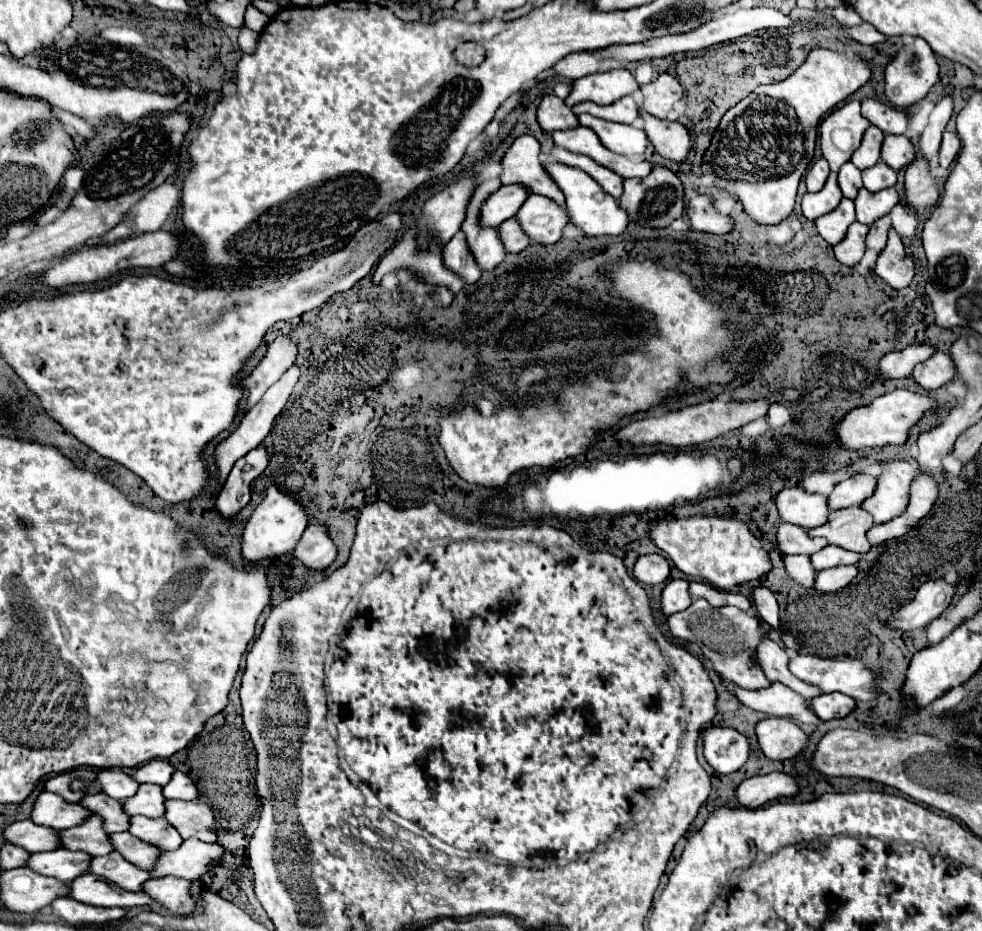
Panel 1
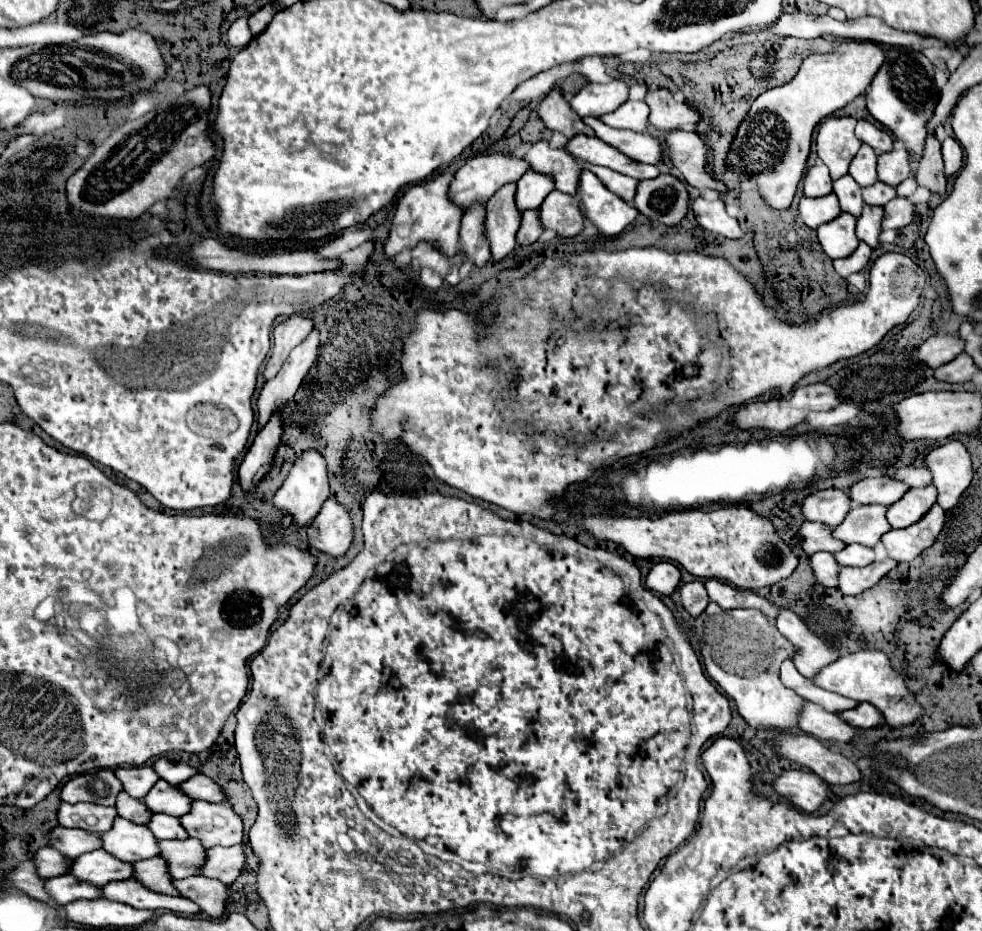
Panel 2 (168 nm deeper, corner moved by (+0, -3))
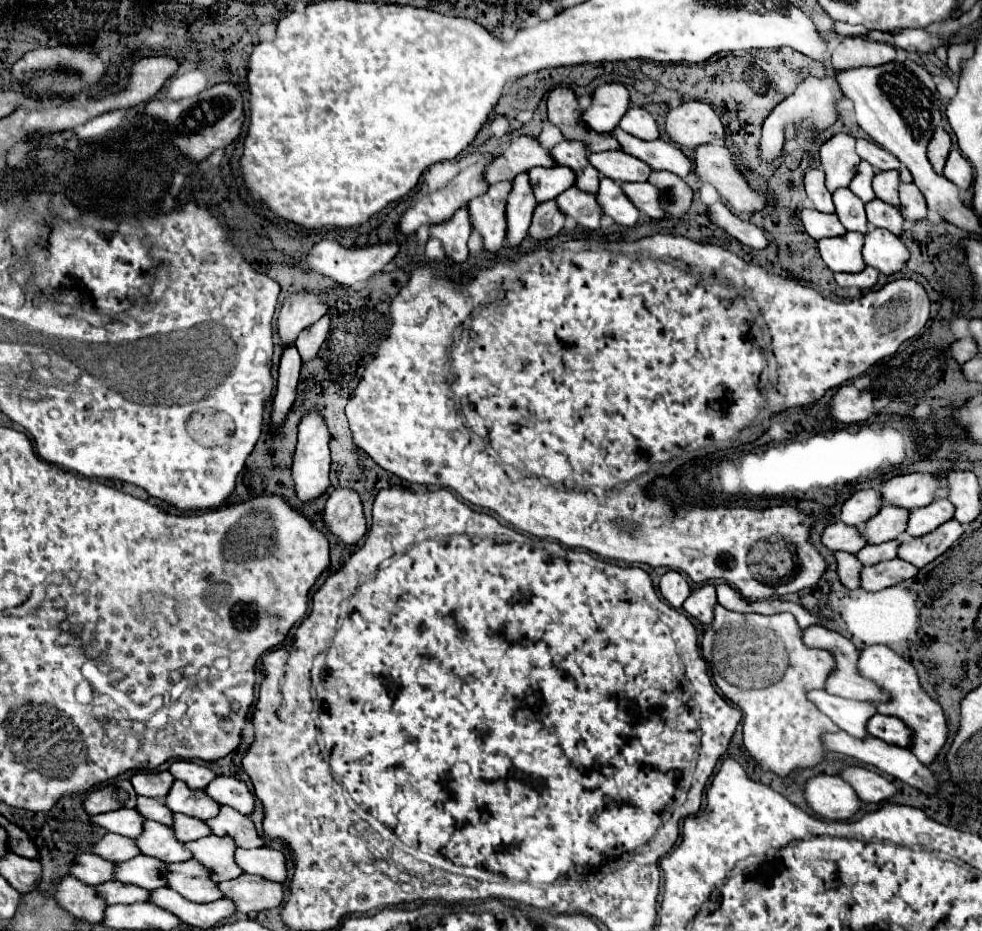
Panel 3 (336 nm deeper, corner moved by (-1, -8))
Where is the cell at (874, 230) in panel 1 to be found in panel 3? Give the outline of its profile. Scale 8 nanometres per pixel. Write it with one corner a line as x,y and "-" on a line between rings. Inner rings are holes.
900,183
900,213
904,219
920,221
926,217
926,199
914,183

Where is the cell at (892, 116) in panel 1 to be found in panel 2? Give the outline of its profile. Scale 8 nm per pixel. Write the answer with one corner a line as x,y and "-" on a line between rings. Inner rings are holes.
859,120
859,122
857,122
855,136
857,136
859,140
863,140
865,144
873,146
877,154
893,150
893,136
891,136
885,128
875,126
875,124
869,122
869,120

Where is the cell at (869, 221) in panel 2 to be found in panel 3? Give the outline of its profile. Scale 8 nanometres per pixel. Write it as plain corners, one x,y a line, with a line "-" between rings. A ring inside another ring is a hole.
878,227
866,233
862,253
866,265
878,269
882,275
894,275
906,271
906,263
910,259
910,253
904,247
904,243
890,231

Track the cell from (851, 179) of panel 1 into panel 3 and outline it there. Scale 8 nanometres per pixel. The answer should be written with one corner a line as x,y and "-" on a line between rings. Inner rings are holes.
836,189
834,191
834,205
836,205
836,215
840,217
842,225
848,231
858,231
862,235
868,233
864,203
850,189

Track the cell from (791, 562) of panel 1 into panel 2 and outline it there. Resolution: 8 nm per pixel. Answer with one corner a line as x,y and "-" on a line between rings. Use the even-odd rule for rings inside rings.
817,552
809,558
809,564
811,564
811,570
817,578
817,582
821,586
827,586
827,588
833,588
837,584
837,572
839,572
839,566
837,562
833,560
833,554
829,552

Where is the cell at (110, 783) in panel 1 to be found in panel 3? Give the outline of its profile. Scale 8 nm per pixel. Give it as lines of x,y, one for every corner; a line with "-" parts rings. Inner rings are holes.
160,771
160,773
136,773
132,775
132,785
138,795
146,797
158,797
164,799
174,783
174,777
170,771

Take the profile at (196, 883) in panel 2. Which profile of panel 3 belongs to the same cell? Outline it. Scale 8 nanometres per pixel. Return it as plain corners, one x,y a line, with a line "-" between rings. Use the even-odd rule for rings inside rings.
240,875
218,885
224,891
224,897
230,897
236,903
240,913
266,911
274,909
284,899
284,885
268,881
258,875

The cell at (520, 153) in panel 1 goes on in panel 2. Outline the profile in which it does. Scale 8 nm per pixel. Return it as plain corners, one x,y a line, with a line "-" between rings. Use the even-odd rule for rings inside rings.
541,140
541,142
531,144
523,160
529,164
531,172
551,176
555,182
555,190
575,196
577,176
581,174
581,168
567,150
563,148
555,150
549,146
549,142

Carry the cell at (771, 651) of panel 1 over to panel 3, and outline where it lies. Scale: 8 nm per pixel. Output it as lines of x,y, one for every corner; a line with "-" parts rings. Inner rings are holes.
810,691
810,701
814,701
814,705
824,715
828,715
842,731
850,733
856,739
868,739
870,737
866,723
876,713
874,705
836,697
836,695
830,695
826,691

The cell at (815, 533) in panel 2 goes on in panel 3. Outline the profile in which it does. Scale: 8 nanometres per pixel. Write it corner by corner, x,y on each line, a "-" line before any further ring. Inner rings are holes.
842,521
830,525
822,533
822,543
832,551
848,551
858,553
862,547
866,547
868,539
860,533
860,529
846,525

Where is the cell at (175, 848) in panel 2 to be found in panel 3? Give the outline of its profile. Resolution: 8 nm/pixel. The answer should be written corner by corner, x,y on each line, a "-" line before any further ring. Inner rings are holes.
202,837
198,841
190,841
186,843
188,849
192,849
194,859
202,861
206,865
206,869
210,869
210,877
214,877
214,881
228,881
228,879
236,879
240,877
244,871
242,867
234,861
234,851
236,851
236,843
232,837

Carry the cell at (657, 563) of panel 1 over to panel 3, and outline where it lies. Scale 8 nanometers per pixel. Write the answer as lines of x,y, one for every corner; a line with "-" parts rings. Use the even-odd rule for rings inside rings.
668,571
662,575
660,579
660,593
662,597
676,609
682,607
682,603
688,599
688,595
692,593
690,583
678,573
678,571

